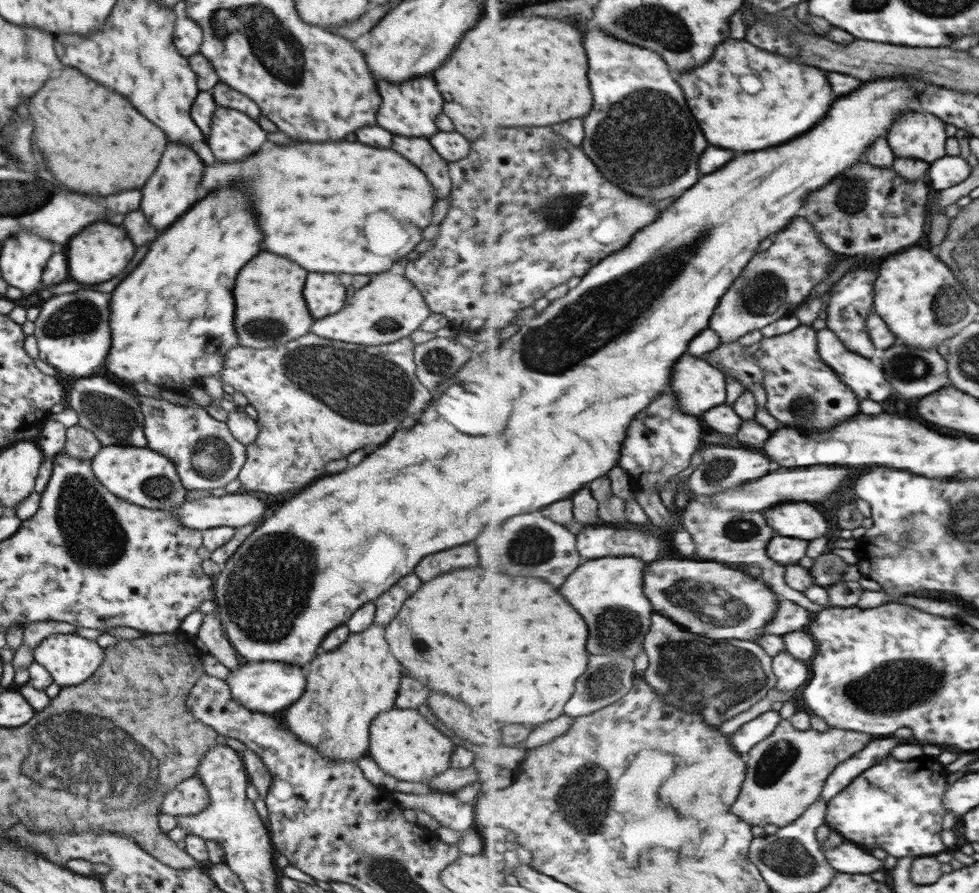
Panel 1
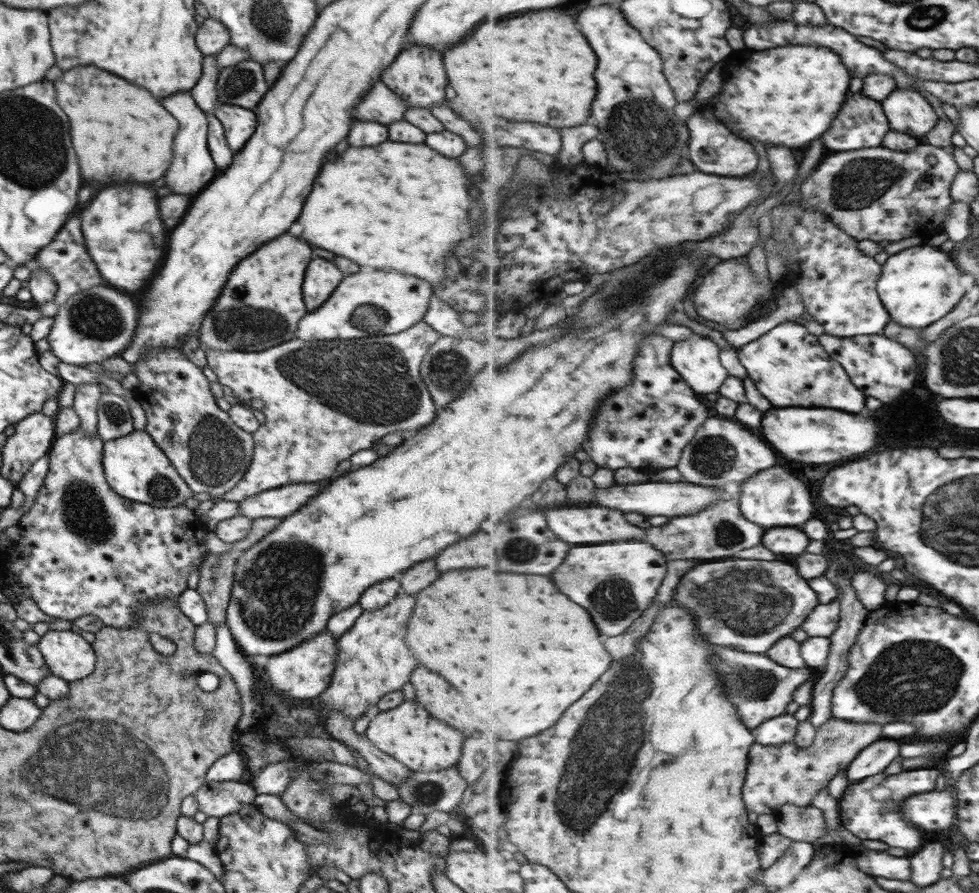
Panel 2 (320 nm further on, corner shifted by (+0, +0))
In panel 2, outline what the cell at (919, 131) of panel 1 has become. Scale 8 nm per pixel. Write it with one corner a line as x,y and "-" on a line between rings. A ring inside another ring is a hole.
896,88
885,99
883,106
893,130
913,135
921,142
925,141
926,136
933,132
940,121
927,98
911,89

